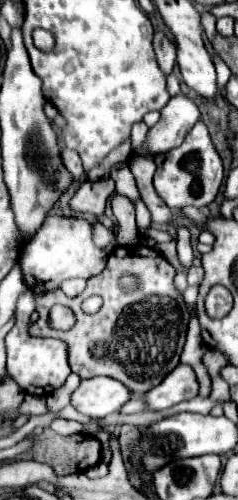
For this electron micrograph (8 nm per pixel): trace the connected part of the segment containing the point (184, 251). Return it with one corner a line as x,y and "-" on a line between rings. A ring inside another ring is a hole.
179,226
177,228
177,256
179,256
179,262
185,270
191,268
193,264
193,250
191,250
191,244
189,244
189,230
185,226

